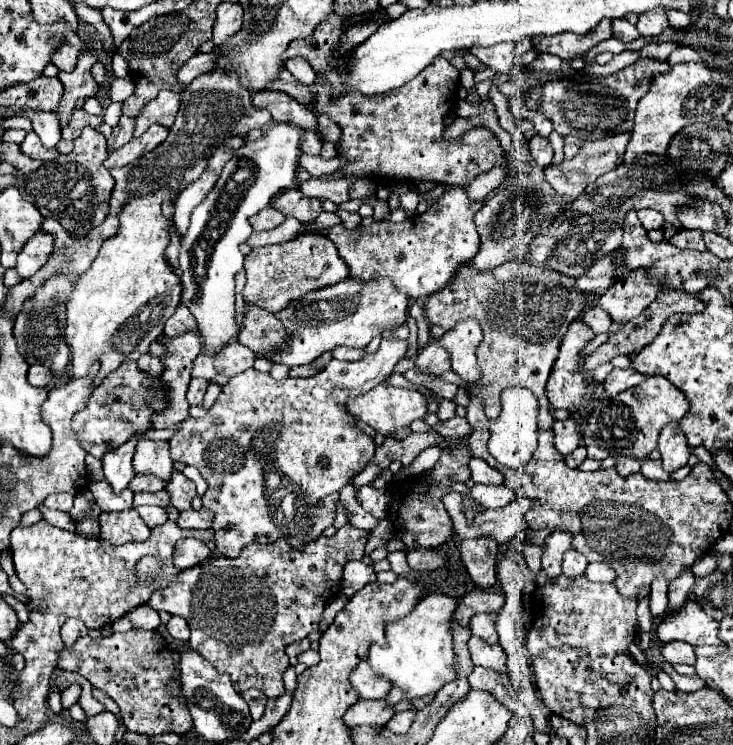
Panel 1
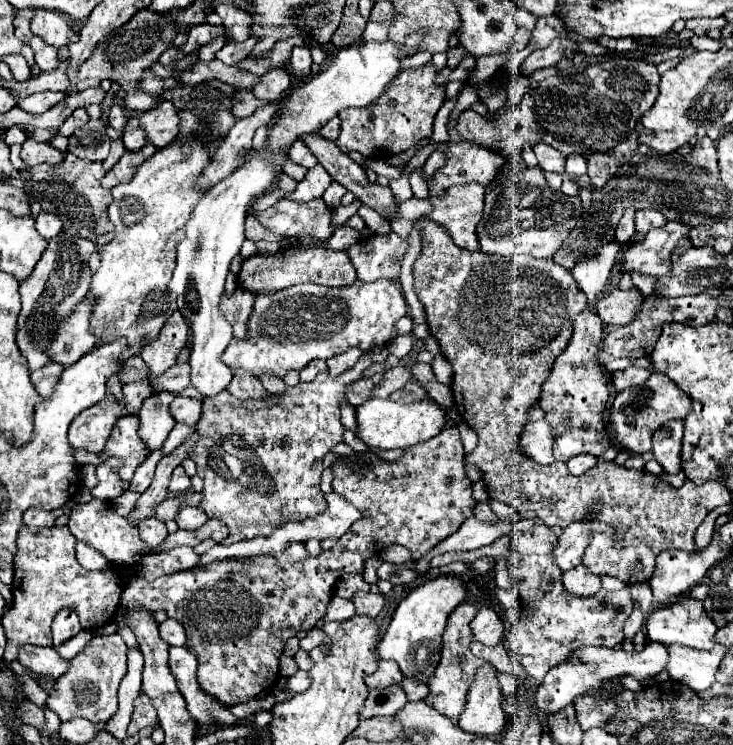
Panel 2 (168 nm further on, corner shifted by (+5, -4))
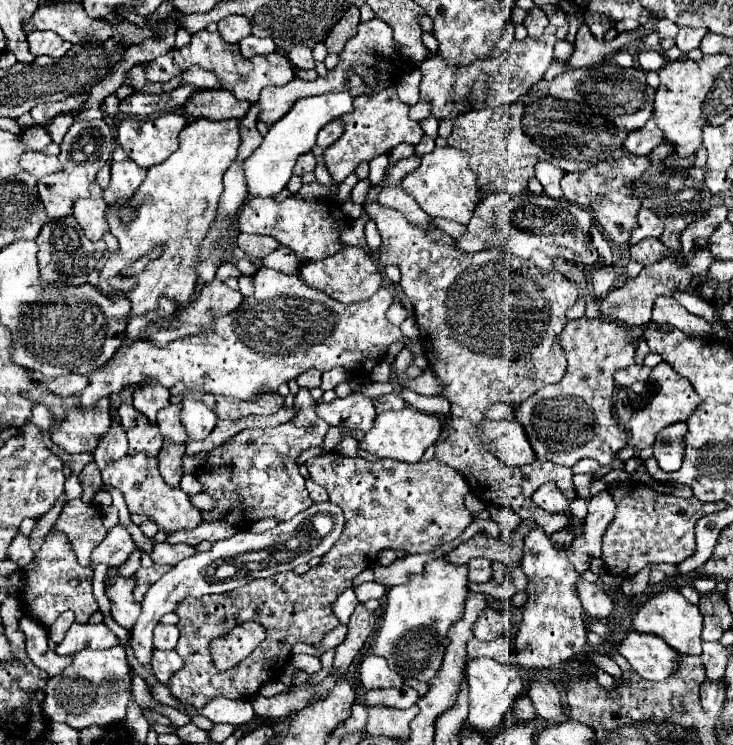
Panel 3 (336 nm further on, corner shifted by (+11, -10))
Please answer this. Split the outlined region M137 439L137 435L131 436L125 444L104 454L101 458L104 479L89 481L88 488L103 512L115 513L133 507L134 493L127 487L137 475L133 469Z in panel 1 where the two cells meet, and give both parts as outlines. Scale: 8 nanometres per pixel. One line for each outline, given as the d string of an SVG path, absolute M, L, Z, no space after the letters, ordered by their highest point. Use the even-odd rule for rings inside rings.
M137 435L131 436L125 444L118 446L116 450L107 452L101 458L104 479L108 481L109 486L112 486L116 494L125 490L130 481L137 475L133 469L133 455L135 454L137 439Z
M105 479L89 481L88 488L96 504L103 512L115 513L133 507L132 490L127 487L120 494L114 492L112 486Z

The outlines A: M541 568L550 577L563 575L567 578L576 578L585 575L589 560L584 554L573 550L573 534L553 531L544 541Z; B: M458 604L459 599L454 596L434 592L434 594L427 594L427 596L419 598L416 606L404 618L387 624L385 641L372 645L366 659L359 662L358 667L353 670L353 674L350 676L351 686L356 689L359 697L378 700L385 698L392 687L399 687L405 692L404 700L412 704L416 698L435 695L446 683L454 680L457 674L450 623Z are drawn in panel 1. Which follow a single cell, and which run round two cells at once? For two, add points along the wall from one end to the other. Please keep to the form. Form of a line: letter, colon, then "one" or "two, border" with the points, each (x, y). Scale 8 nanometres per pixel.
A: two, border (572, 549), (567, 551), (562, 557), (561, 571), (563, 574)
B: two, border (364, 660), (378, 676), (385, 676), (393, 686)

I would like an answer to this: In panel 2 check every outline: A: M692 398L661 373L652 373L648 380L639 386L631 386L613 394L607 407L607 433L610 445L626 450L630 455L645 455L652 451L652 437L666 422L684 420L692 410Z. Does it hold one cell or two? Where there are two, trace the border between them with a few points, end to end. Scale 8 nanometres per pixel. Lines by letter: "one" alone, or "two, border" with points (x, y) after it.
A: one

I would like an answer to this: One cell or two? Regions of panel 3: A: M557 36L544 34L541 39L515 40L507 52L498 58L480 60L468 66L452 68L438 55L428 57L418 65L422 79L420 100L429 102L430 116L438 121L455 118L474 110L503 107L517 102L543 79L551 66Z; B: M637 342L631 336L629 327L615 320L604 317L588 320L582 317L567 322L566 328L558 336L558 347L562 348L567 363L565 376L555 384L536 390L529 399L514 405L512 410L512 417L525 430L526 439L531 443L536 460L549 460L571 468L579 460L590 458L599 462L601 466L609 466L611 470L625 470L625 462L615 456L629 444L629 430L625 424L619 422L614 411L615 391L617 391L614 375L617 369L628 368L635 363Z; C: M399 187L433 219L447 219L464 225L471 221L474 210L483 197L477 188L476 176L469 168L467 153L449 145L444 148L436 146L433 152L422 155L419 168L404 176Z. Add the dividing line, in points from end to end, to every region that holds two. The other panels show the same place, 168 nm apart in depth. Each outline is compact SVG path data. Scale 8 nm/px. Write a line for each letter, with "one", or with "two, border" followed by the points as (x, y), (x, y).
A: one
B: one
C: one

